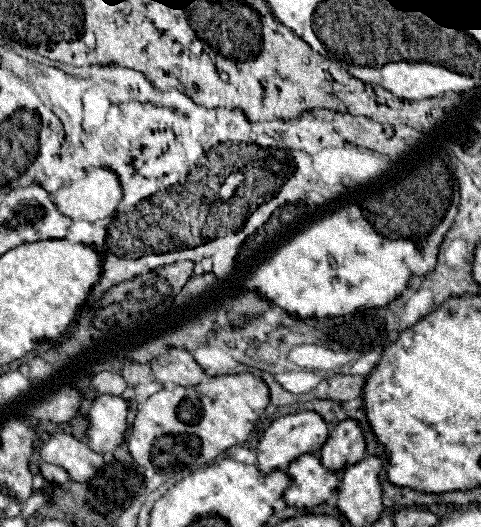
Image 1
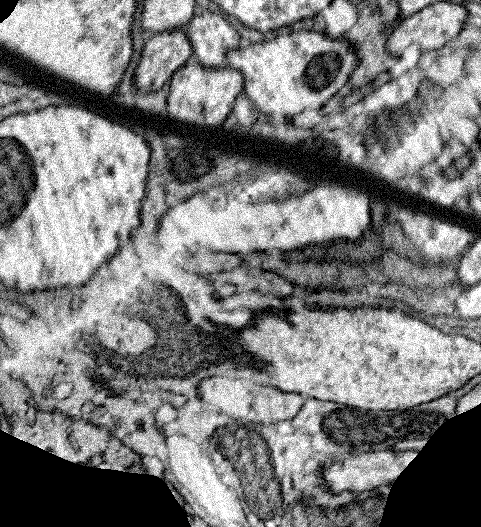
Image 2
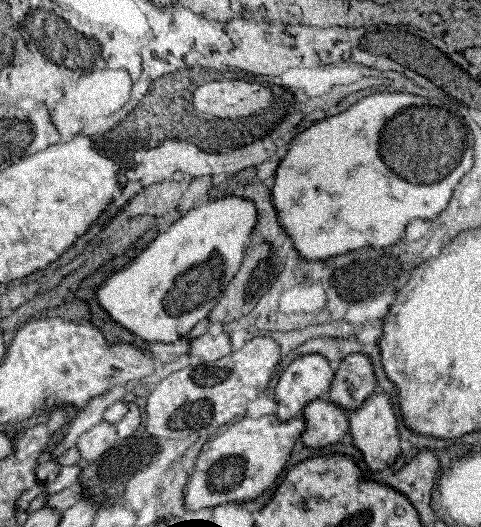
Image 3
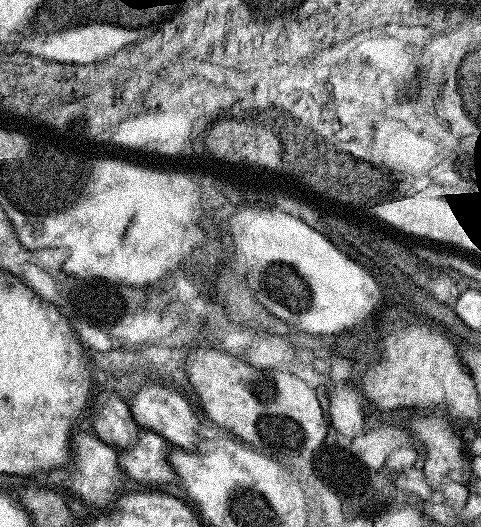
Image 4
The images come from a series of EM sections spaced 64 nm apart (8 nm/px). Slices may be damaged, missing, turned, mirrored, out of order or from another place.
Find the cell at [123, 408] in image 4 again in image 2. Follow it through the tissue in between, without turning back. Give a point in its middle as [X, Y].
[160, 55]

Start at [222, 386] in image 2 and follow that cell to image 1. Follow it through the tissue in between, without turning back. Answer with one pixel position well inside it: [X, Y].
[96, 199]

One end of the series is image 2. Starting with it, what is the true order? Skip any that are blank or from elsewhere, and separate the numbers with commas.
2, 3, 4, 1

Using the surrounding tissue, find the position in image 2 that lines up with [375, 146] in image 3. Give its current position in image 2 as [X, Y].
[37, 205]

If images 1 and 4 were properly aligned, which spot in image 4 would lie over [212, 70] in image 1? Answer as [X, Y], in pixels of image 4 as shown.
[288, 40]

